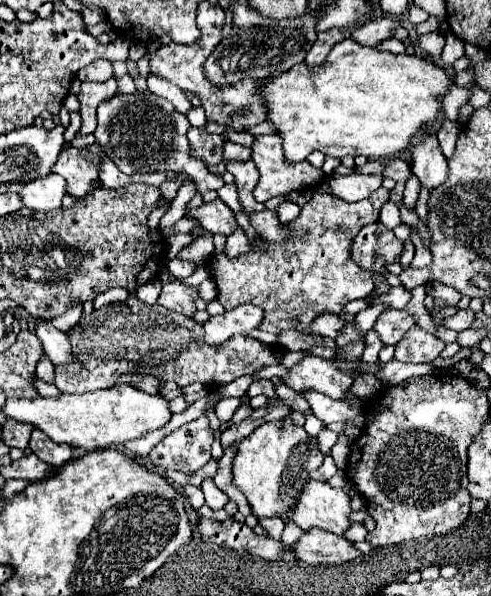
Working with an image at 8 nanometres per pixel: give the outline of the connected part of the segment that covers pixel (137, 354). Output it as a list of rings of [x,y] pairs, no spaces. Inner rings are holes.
[[[137,296],[127,302],[113,302],[87,316],[69,330],[71,350],[81,358],[69,370],[55,368],[53,384],[61,392],[85,392],[97,388],[111,388],[123,374],[151,374],[161,382],[175,382],[189,386],[201,382],[203,386],[221,386],[237,380],[239,376],[253,374],[261,366],[277,364],[285,350],[263,346],[253,338],[231,338],[221,346],[207,346],[203,342],[203,326],[189,316],[165,310],[159,304],[145,304]]]

